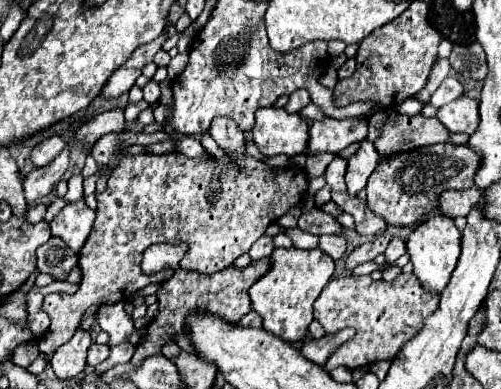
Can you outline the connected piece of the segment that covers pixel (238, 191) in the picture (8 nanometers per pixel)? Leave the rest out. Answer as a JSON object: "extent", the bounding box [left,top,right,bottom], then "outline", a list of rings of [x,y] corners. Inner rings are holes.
{"extent":[40,152,306,358],"outline":[[[170,152],[162,156],[154,154],[142,154],[142,156],[130,156],[122,158],[120,164],[112,170],[108,178],[108,186],[102,194],[96,194],[98,208],[96,208],[96,222],[94,230],[90,232],[90,238],[86,240],[86,248],[80,250],[80,272],[82,272],[82,284],[76,294],[48,294],[44,298],[44,312],[50,316],[52,324],[46,332],[46,336],[40,342],[40,352],[44,352],[48,358],[52,358],[54,350],[68,342],[74,336],[74,330],[78,328],[82,314],[92,304],[104,306],[104,304],[116,304],[128,300],[134,292],[146,288],[148,284],[162,284],[172,278],[174,270],[162,270],[152,276],[146,276],[140,270],[142,252],[156,242],[168,242],[168,244],[188,244],[188,252],[184,254],[180,268],[194,270],[198,274],[214,274],[222,268],[232,266],[232,262],[246,254],[250,246],[264,234],[266,226],[276,222],[288,208],[296,206],[304,194],[306,194],[306,174],[304,170],[296,166],[278,168],[278,172],[270,172],[270,168],[246,154],[246,158],[234,158],[240,166],[244,166],[242,172],[232,170],[226,166],[226,162],[220,162],[216,158],[186,158],[184,154]]]}

